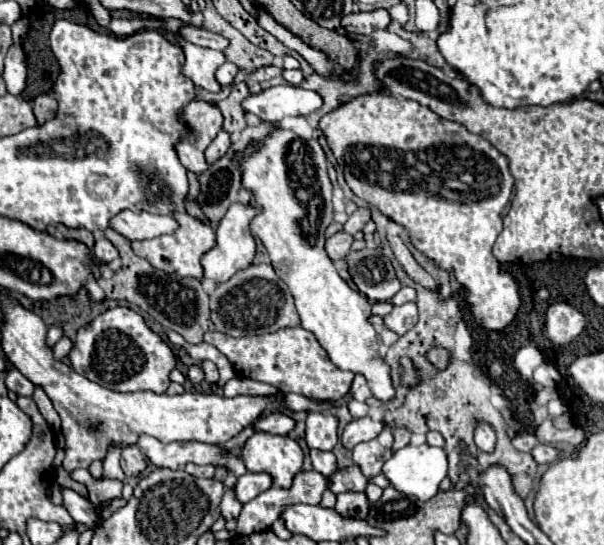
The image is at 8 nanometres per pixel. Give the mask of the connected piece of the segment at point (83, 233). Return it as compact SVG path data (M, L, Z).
M57 225L57 231L65 237L65 239L77 239L81 243L85 243L89 249L93 247L93 233L87 229L69 229L65 225Z

